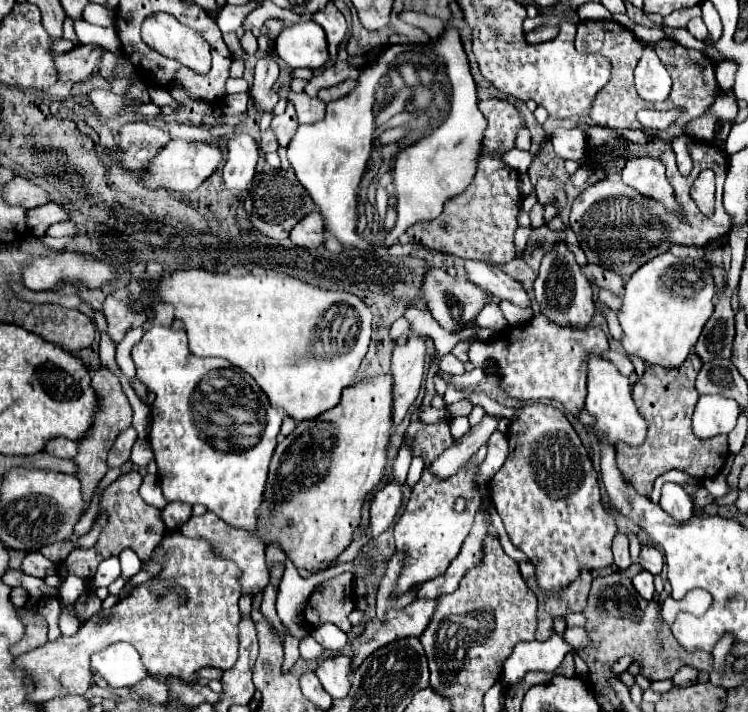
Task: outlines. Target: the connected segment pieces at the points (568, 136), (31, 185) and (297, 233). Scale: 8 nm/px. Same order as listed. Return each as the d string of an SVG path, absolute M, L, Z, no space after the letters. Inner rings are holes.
M558 126L550 134L550 140L560 158L564 158L564 160L570 158L574 162L582 162L582 154L586 154L586 136L582 136L582 132L578 128Z
M18 176L6 182L4 186L6 186L6 198L10 198L10 202L18 202L20 206L26 206L28 210L52 202L48 194L42 190L42 186L38 186L34 180Z
M318 210L302 218L290 232L290 240L302 248L320 248L324 242L324 226Z

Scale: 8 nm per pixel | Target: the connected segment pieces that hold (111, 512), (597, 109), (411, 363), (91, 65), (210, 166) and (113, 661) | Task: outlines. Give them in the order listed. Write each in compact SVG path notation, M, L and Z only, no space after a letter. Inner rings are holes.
M132 470L124 476L120 476L116 482L112 482L104 490L102 500L100 500L100 510L104 510L108 514L108 526L102 530L98 542L90 550L72 550L70 556L58 568L60 584L66 580L68 574L74 574L86 582L86 592L76 602L62 604L62 610L72 612L80 622L86 622L94 612L98 612L102 608L102 600L94 594L96 588L92 586L92 578L94 578L100 562L110 556L118 556L124 548L134 550L140 560L146 560L146 558L150 558L150 550L154 550L154 542L158 542L158 538L162 538L162 534L166 534L166 526L160 518L160 510L154 506L148 506L140 498L140 494L138 494L140 484L142 484L142 476L136 470ZM60 570L62 570L62 574L60 574Z
M582 20L578 24L578 32L576 32L576 48L586 54L602 54L612 64L612 78L596 94L592 108L590 108L590 118L600 126L610 126L620 132L638 130L640 122L636 120L636 112L642 108L648 108L648 102L636 94L634 78L632 78L632 72L644 52L644 44L640 42L640 38L632 30L624 28L622 24L618 24L614 20Z
M410 334L402 346L392 350L392 374L394 374L394 422L402 422L408 408L416 400L426 366L426 338Z
M86 44L86 46L76 46L74 50L56 56L56 66L58 66L58 76L64 82L78 82L78 80L88 80L96 70L98 64L102 62L104 48L96 44Z
M172 140L152 162L144 174L146 188L166 188L170 192L194 192L208 176L218 168L224 158L224 150L214 142L188 142Z
M116 642L106 650L96 652L92 656L92 668L112 688L128 688L148 676L138 650L126 642Z

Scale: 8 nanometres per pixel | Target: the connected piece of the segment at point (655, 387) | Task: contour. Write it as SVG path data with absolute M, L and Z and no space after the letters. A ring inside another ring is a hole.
M690 352L690 358L682 366L676 368L662 368L662 366L648 366L642 378L632 386L632 398L638 406L638 412L648 420L648 438L640 448L618 446L616 450L616 464L622 472L624 480L634 486L634 490L642 496L650 496L654 480L666 474L672 468L684 470L690 476L700 480L714 478L722 470L726 456L728 456L728 442L726 436L714 438L698 438L692 432L692 412L698 400L698 392L694 388L694 380L702 360L696 352Z

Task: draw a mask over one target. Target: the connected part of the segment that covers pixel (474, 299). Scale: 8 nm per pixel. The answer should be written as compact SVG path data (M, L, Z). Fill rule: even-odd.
M430 264L430 268L424 274L422 294L424 294L424 302L430 314L450 332L466 326L468 320L474 320L478 312L484 308L484 296L486 296L486 292L482 292L476 284L468 282L466 278L458 278L458 276L452 278L444 268L436 264Z

